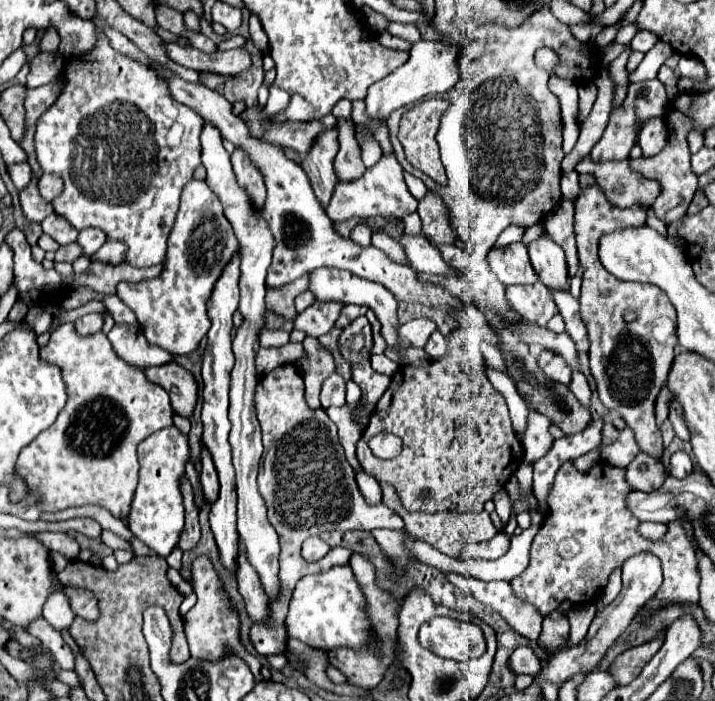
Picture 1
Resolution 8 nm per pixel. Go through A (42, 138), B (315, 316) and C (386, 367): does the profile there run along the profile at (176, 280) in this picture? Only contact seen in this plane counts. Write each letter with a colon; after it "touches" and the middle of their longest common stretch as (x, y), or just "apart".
A: touches (175, 219)
B: apart
C: apart

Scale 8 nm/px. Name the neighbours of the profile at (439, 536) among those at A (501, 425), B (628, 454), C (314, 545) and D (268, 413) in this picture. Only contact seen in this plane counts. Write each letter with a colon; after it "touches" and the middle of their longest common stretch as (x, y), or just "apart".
A: touches (427, 511)
B: apart
C: apart
D: touches (395, 512)

